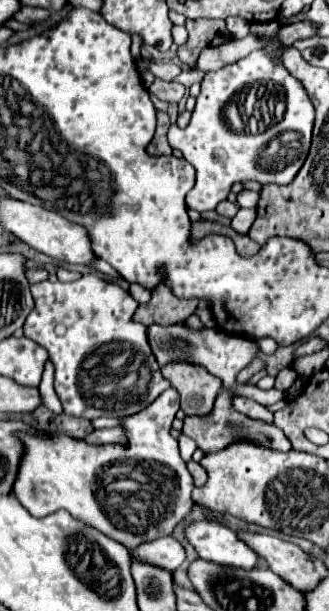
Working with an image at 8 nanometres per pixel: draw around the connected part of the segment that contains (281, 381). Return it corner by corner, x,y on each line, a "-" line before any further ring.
283,368
275,378
275,388
280,391
285,391
290,388
295,381
297,374
294,370

